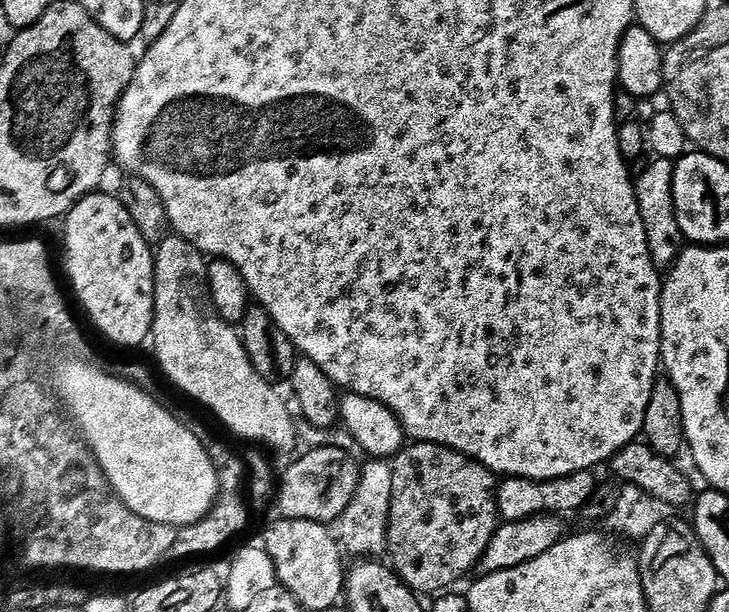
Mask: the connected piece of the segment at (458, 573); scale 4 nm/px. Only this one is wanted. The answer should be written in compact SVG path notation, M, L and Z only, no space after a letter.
M410 443L395 457L392 504L389 506L387 555L392 555L391 567L416 594L440 592L456 584L472 567L481 563L498 527L496 511L497 477L476 460L443 444Z

